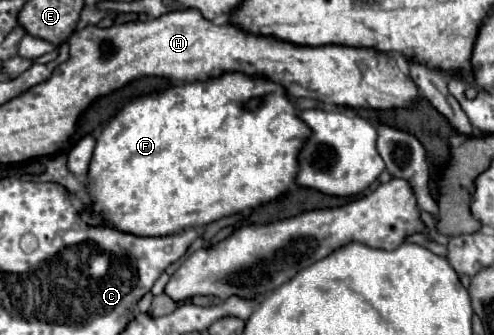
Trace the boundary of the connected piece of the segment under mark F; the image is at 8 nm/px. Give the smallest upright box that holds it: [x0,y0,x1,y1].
[87,72,311,236]

